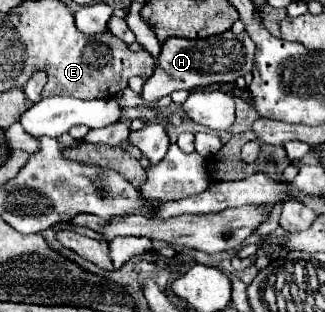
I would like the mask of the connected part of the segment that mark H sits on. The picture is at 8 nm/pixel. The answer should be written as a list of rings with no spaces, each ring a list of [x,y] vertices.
[[[225,32],[213,38],[203,40],[185,40],[185,38],[169,38],[163,42],[163,50],[159,54],[157,68],[153,76],[145,82],[141,96],[147,102],[155,102],[161,96],[167,96],[175,90],[197,90],[217,82],[235,82],[239,76],[245,76],[253,68],[255,42],[247,32],[235,36],[233,32]]]

